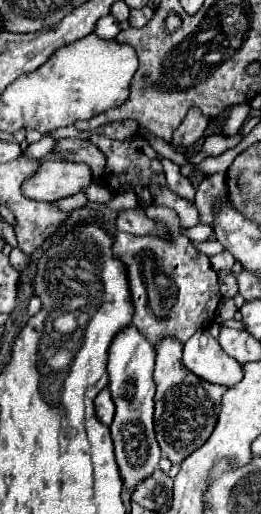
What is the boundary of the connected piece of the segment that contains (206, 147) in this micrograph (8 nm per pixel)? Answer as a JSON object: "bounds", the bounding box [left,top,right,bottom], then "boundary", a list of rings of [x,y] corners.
{"bounds":[190,132,243,165],"boundary":[[[240,132],[230,137],[223,135],[210,135],[206,137],[201,150],[190,156],[190,162],[199,165],[207,157],[219,156],[226,150],[234,148],[242,139],[243,135]]]}

